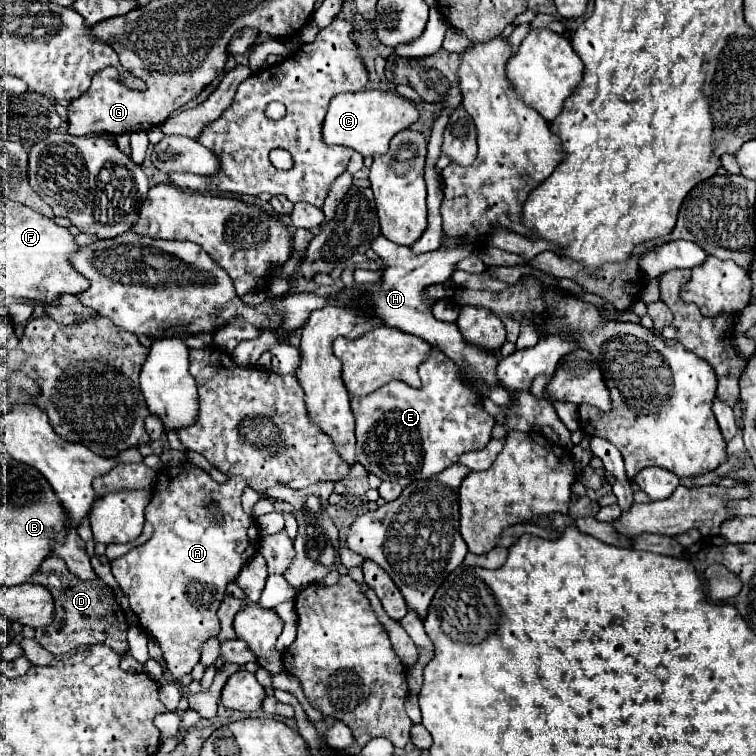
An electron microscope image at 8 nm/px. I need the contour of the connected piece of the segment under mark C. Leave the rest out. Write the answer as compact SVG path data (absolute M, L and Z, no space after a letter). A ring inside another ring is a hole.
M357 91L343 93L331 99L325 121L323 121L323 141L329 145L345 145L359 151L363 157L381 155L389 149L389 141L395 133L411 127L419 119L419 111L413 101L403 99L389 91Z

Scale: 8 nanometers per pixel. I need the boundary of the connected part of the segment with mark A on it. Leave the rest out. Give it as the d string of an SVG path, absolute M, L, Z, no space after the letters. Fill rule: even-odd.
M185 463L175 473L161 473L155 487L153 499L145 509L145 520L153 525L151 539L113 559L111 569L121 591L129 597L129 607L139 617L139 625L159 641L169 675L173 679L181 679L199 663L201 643L219 635L221 625L217 609L225 597L225 587L237 577L247 559L257 553L261 535L253 519L241 509L241 495L247 489L241 475L227 475L227 479L219 483L205 469Z

